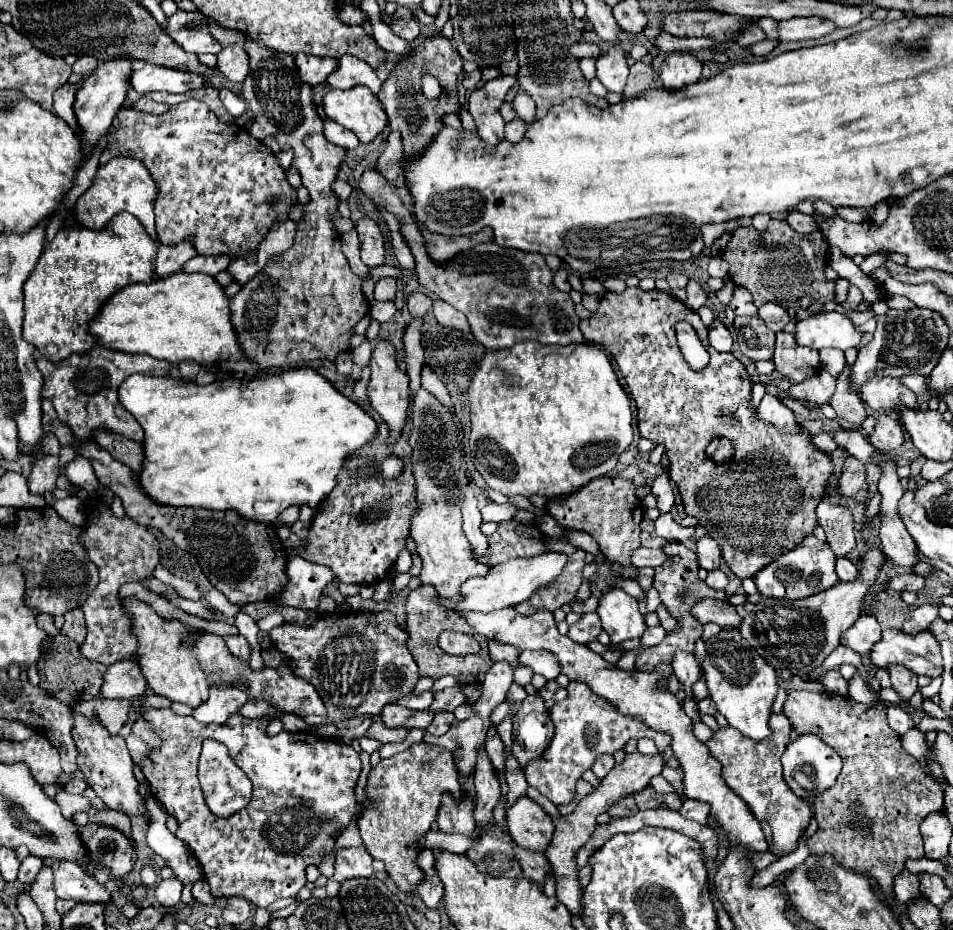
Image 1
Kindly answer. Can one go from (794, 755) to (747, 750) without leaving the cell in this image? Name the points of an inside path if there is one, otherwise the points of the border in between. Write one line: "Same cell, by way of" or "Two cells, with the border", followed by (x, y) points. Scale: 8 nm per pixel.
Two cells, with the border (791, 741), (781, 758), (783, 778), (788, 787), (801, 800), (808, 802)

